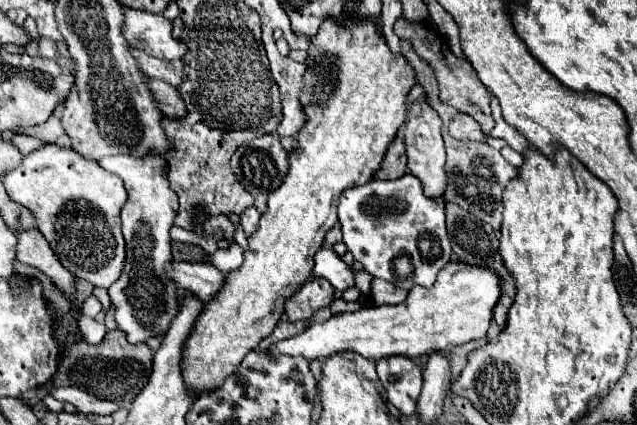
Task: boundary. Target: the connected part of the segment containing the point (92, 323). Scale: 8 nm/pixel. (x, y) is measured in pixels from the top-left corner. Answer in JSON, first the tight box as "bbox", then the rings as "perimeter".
{"bbox":[81,319,106,344],"perimeter":[[[85,319],[81,326],[81,332],[87,342],[98,344],[106,334],[106,327],[104,323],[99,323],[93,319]]]}

